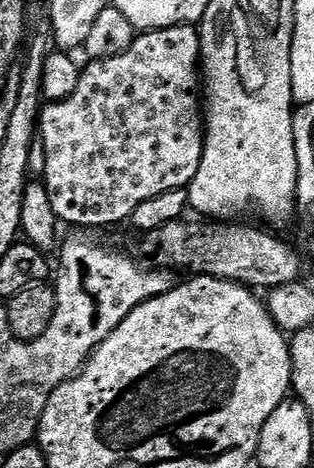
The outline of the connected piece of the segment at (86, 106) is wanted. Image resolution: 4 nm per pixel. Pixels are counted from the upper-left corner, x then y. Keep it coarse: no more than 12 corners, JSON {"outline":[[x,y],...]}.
{"outline":[[200,32],[98,58],[40,112],[52,210],[129,221],[200,170]]}

